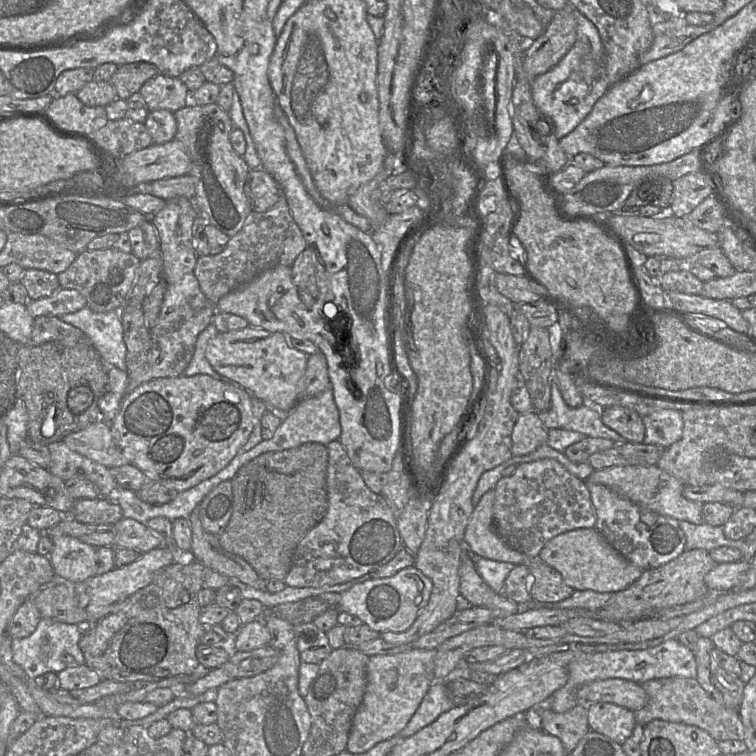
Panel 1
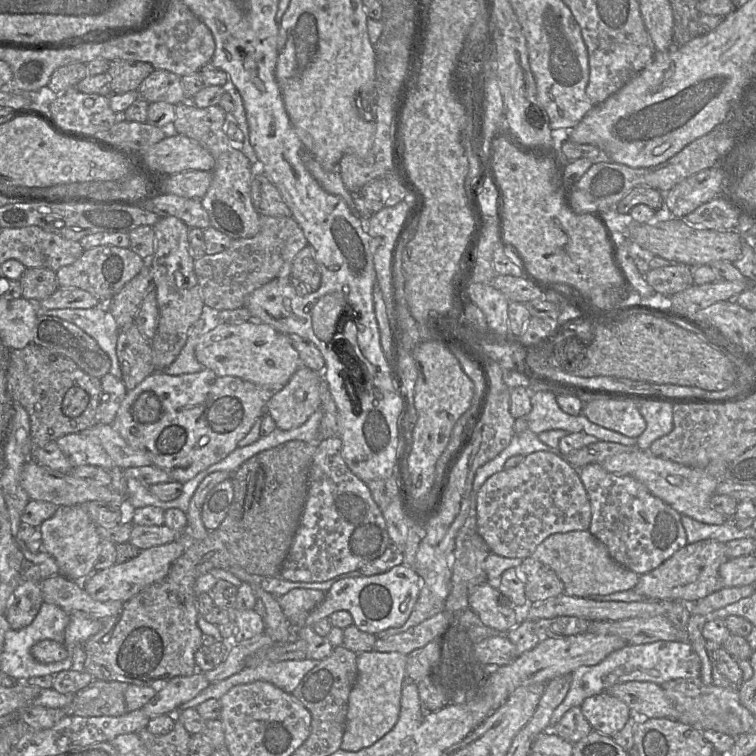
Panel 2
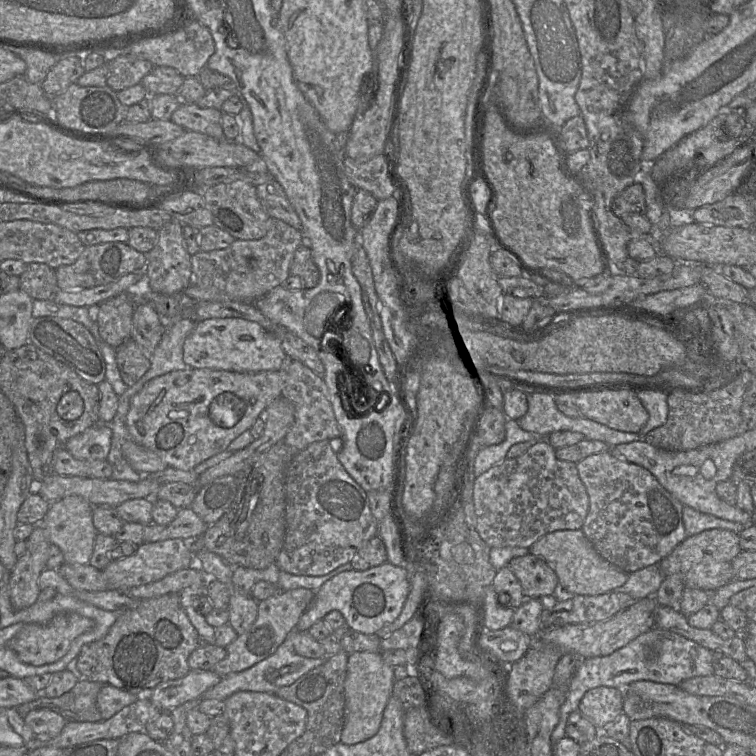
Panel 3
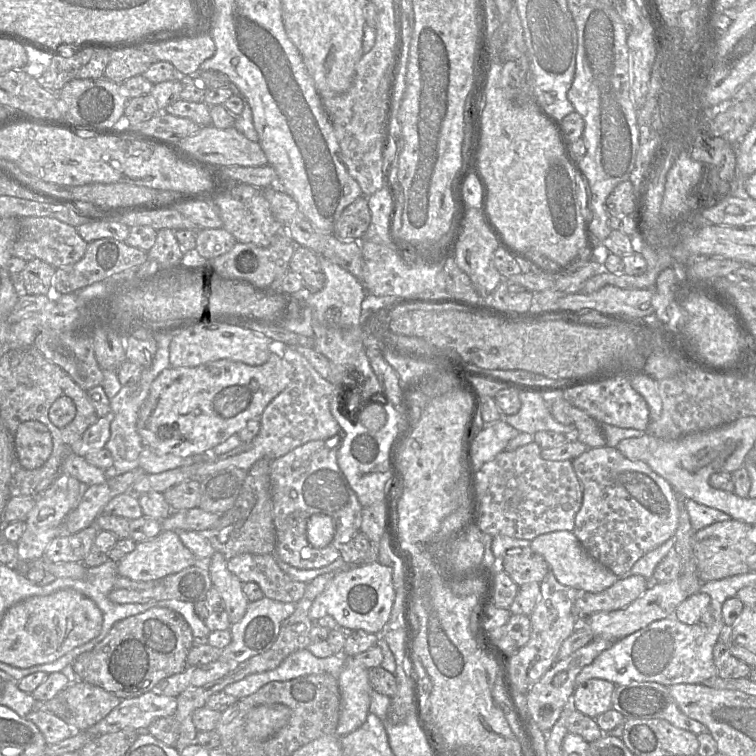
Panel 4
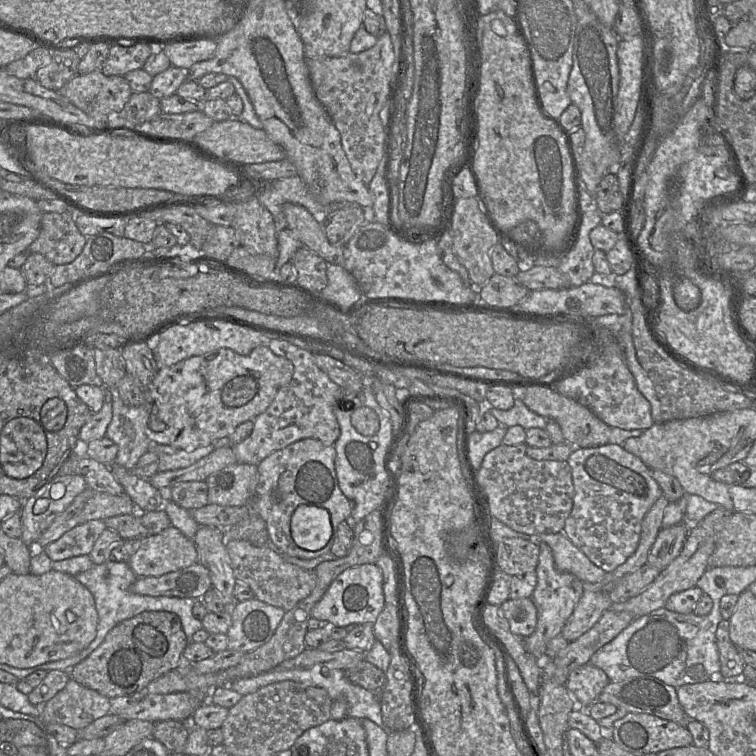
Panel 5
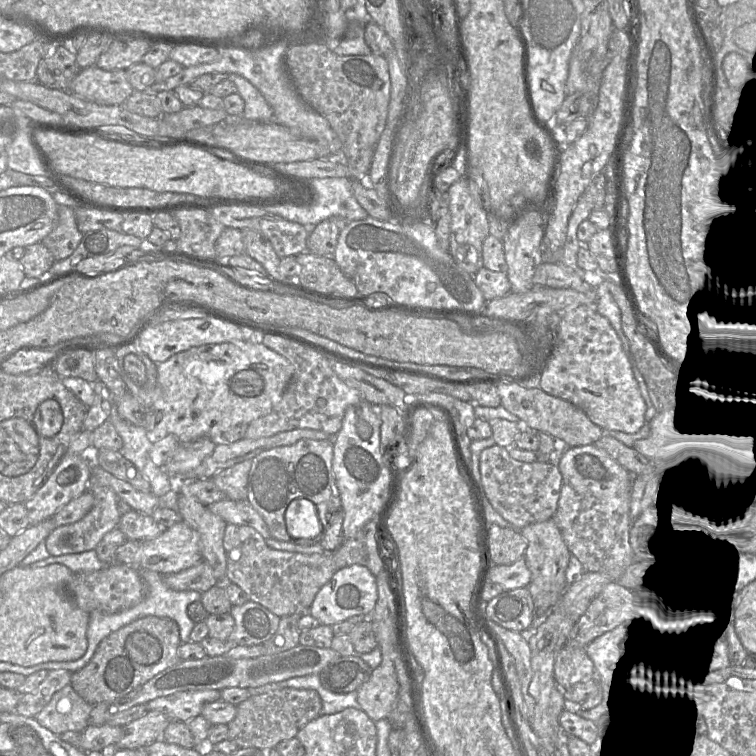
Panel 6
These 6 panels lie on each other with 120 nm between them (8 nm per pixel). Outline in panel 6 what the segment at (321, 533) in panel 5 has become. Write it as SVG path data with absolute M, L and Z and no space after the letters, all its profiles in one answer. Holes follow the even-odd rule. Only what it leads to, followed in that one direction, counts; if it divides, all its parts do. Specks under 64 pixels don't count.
M295 499L285 511L286 530L292 538L314 539L322 533L317 508L307 499Z

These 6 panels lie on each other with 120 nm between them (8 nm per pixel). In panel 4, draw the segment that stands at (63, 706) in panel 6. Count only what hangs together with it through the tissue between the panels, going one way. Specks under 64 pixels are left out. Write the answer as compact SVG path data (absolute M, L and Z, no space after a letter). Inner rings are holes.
M72 682L64 689L64 697L71 711L69 725L75 731L86 731L104 719L121 702L121 698L101 687Z

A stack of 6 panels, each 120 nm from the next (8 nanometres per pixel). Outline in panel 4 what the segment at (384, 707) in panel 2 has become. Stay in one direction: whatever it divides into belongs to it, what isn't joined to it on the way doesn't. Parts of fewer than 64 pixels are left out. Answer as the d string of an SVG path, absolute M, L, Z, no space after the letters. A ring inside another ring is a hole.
M352 657L345 658L344 669L338 677L339 691L341 695L341 709L336 734L346 736L361 727L367 719L371 701L371 693L374 691L370 682L368 670L354 663Z

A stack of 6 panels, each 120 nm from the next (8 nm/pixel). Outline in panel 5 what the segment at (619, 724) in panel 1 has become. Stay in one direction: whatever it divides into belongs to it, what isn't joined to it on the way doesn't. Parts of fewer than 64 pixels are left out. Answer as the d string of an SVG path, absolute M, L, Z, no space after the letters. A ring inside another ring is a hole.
M590 664L575 668L568 676L566 687L579 705L587 710L597 702L602 690L610 683L606 673Z

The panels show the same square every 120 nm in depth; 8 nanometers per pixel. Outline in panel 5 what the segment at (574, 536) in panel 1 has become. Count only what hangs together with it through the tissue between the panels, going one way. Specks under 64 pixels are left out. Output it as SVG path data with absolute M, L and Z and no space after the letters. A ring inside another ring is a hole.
M564 533L536 534L530 536L537 536L537 543L544 542L551 548L555 566L560 572L571 573L579 578L583 583L598 583L604 578L606 572L592 563Z

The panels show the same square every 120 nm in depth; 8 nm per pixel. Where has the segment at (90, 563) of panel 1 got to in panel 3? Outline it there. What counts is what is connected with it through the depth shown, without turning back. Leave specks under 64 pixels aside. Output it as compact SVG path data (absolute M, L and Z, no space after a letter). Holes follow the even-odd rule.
M72 495L51 502L40 524L47 531L51 544L62 551L64 563L89 564L98 532L93 524L93 506L87 500Z

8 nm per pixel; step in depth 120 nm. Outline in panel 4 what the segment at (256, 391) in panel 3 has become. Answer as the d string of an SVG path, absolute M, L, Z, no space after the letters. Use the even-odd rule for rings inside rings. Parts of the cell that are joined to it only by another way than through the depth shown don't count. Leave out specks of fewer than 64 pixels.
M275 353L258 366L221 359L197 367L166 368L152 382L149 395L139 410L137 431L144 447L149 446L160 453L189 457L211 451L241 431L248 421L259 420L267 405L291 383L293 377L293 365Z

